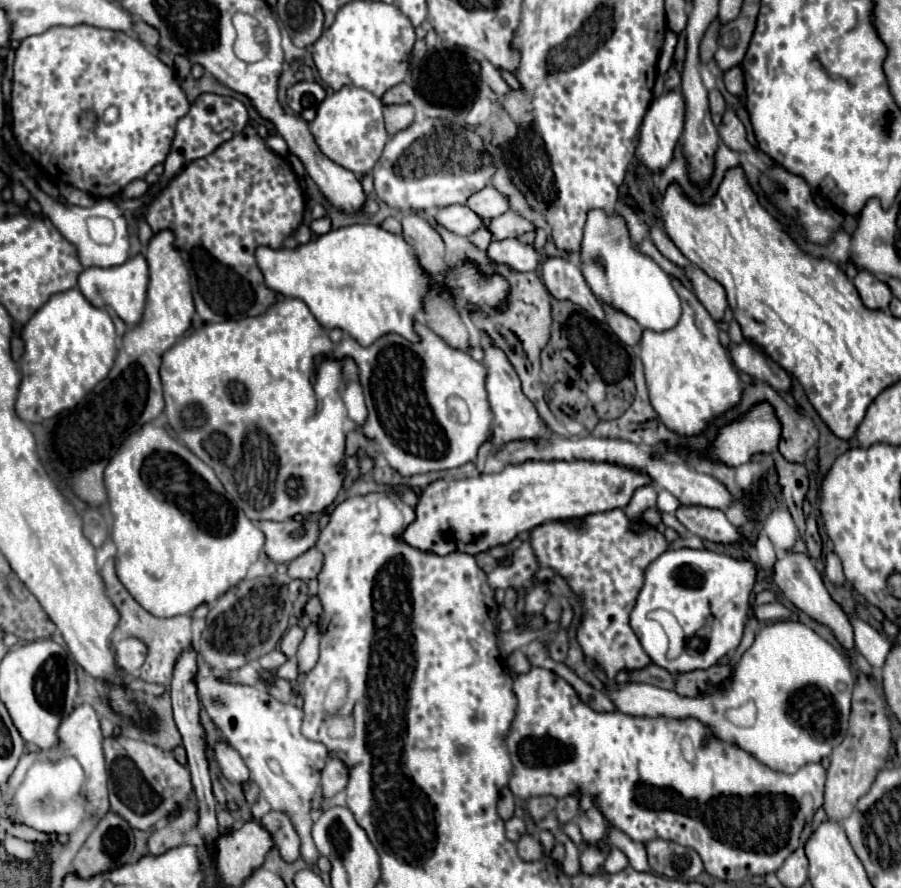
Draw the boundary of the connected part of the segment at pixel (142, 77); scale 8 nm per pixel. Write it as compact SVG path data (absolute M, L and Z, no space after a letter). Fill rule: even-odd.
M78 24L72 28L54 26L20 42L14 58L10 108L16 144L54 184L66 182L94 198L106 198L118 196L124 186L144 178L156 164L166 160L176 124L186 116L190 104L176 72L136 36ZM110 104L118 106L120 118L114 124L104 124L100 116Z

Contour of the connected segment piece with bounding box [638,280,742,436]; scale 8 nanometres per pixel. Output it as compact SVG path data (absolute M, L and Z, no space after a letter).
M674 280L682 300L680 322L666 332L644 330L640 340L640 358L644 362L650 402L668 430L678 436L698 436L724 412L736 408L742 400L742 380L732 366L724 346L718 340L718 326L702 308L692 290Z

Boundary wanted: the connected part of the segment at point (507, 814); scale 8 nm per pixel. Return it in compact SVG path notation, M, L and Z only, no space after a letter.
M504 788L500 792L500 800L498 800L498 814L502 820L510 820L514 816L514 796L508 788Z

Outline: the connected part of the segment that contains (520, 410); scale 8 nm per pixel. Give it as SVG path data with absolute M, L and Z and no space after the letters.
M482 334L482 348L486 352L486 362L488 362L488 378L486 378L486 390L488 390L488 400L494 412L494 426L492 426L492 454L496 454L502 446L506 446L508 442L514 440L532 440L532 442L540 442L550 434L550 428L544 424L544 420L540 418L540 414L536 412L534 404L522 394L520 388L520 380L518 374L514 372L514 368L510 366L506 354L500 348L494 348L490 338L486 334Z

